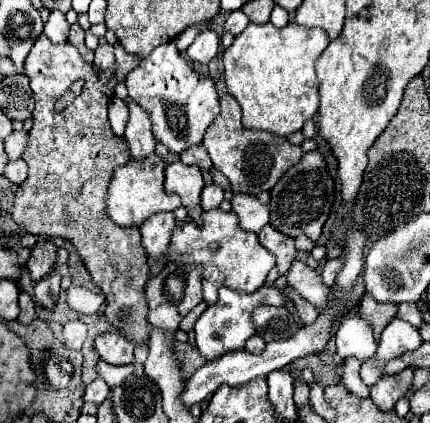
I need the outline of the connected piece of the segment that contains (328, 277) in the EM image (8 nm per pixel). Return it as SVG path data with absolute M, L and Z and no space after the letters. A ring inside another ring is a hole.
M330 259L330 261L326 261L326 265L324 265L324 269L322 269L322 281L324 281L324 285L328 285L328 287L334 285L334 279L336 279L340 267L342 267L340 259Z

